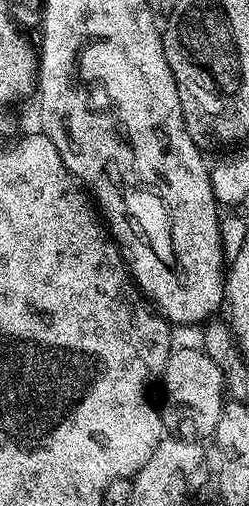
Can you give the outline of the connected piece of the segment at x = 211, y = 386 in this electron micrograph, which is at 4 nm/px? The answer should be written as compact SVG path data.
M195 346L171 349L166 367L160 375L160 387L163 390L160 413L163 427L178 438L210 440L214 437L214 429L224 405L223 376L205 350Z

